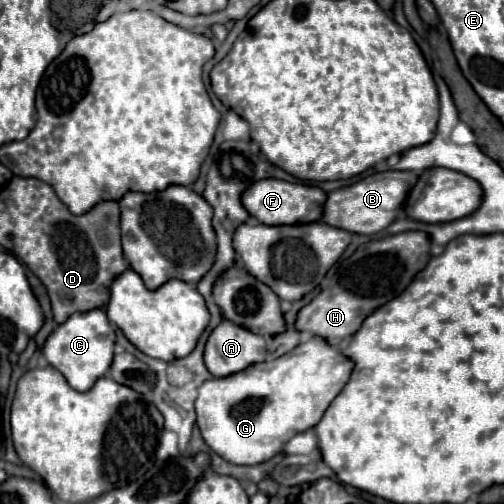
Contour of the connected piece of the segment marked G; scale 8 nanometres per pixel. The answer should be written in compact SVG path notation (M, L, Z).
M312 336L276 360L252 364L228 378L204 382L196 398L196 424L210 450L230 464L262 464L280 454L292 436L320 422L330 402L350 380L352 368L354 362L350 358L322 342L322 338Z

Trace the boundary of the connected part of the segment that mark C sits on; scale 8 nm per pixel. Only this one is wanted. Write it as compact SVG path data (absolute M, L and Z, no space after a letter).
M96 308L90 312L72 314L64 324L60 324L48 336L42 354L56 370L64 374L64 378L74 390L86 392L90 390L90 386L94 386L98 378L102 378L108 372L110 362L114 358L114 342L116 342L116 334L106 318L106 312L102 308Z

